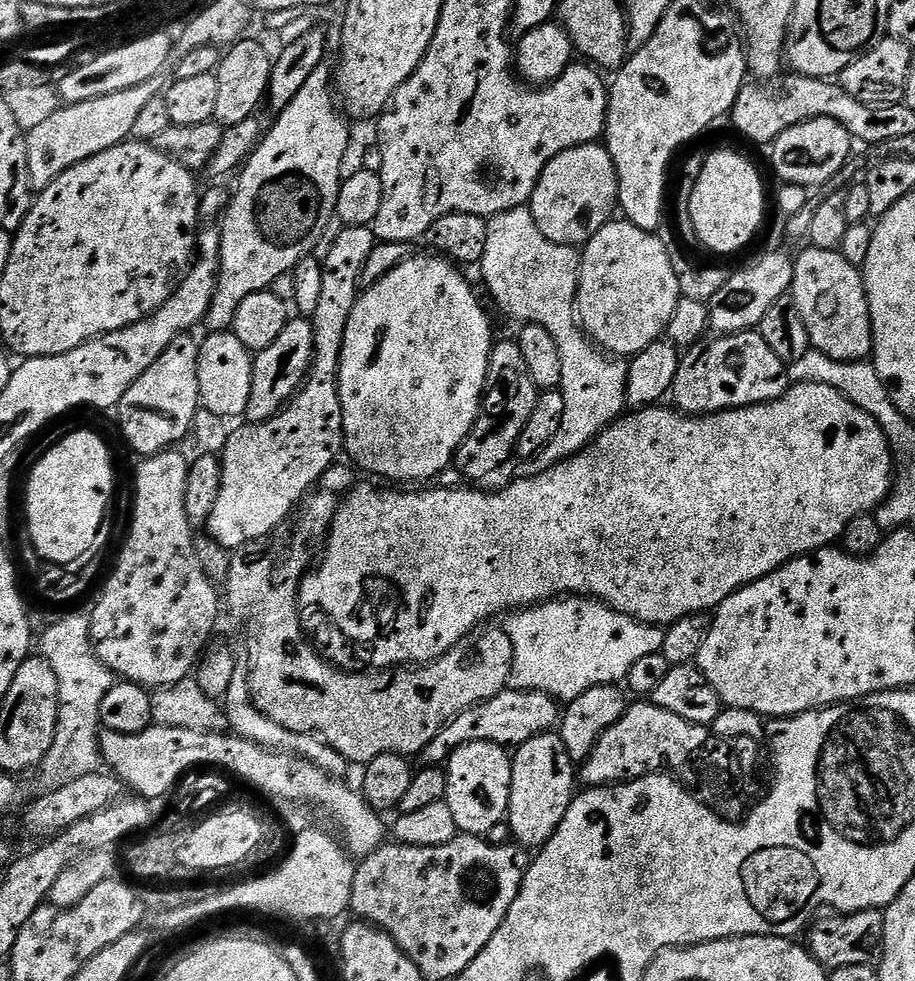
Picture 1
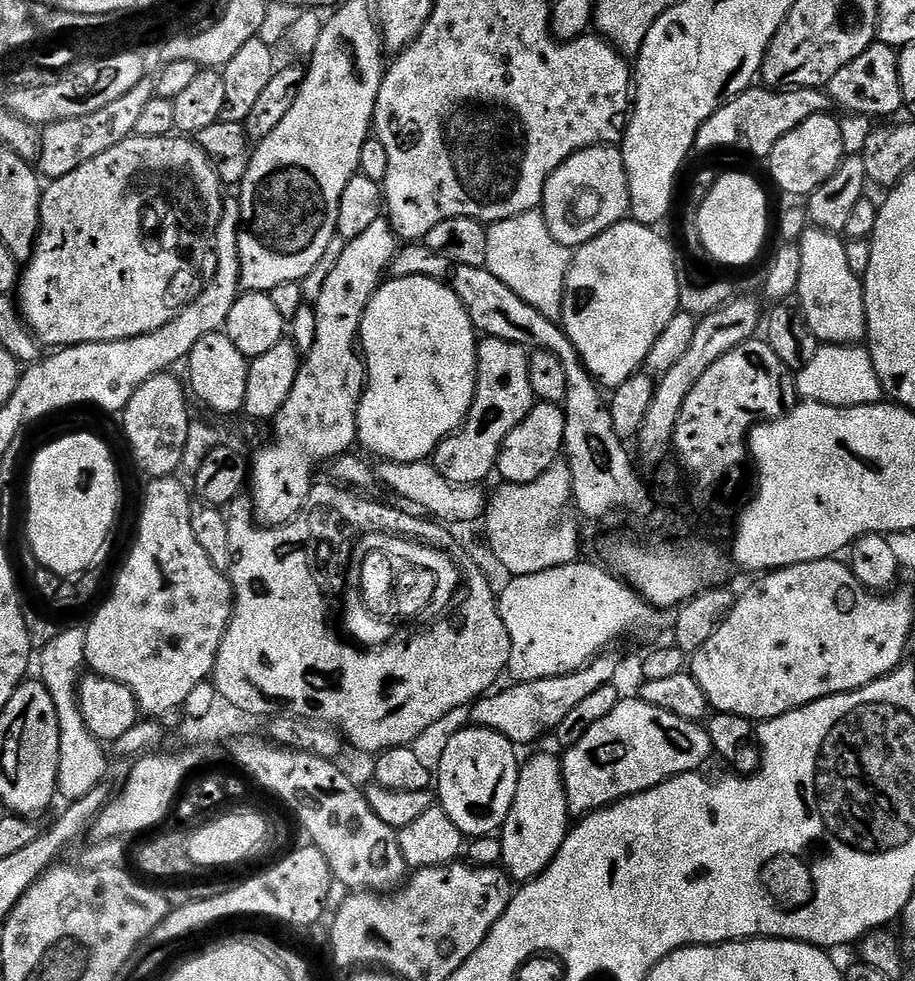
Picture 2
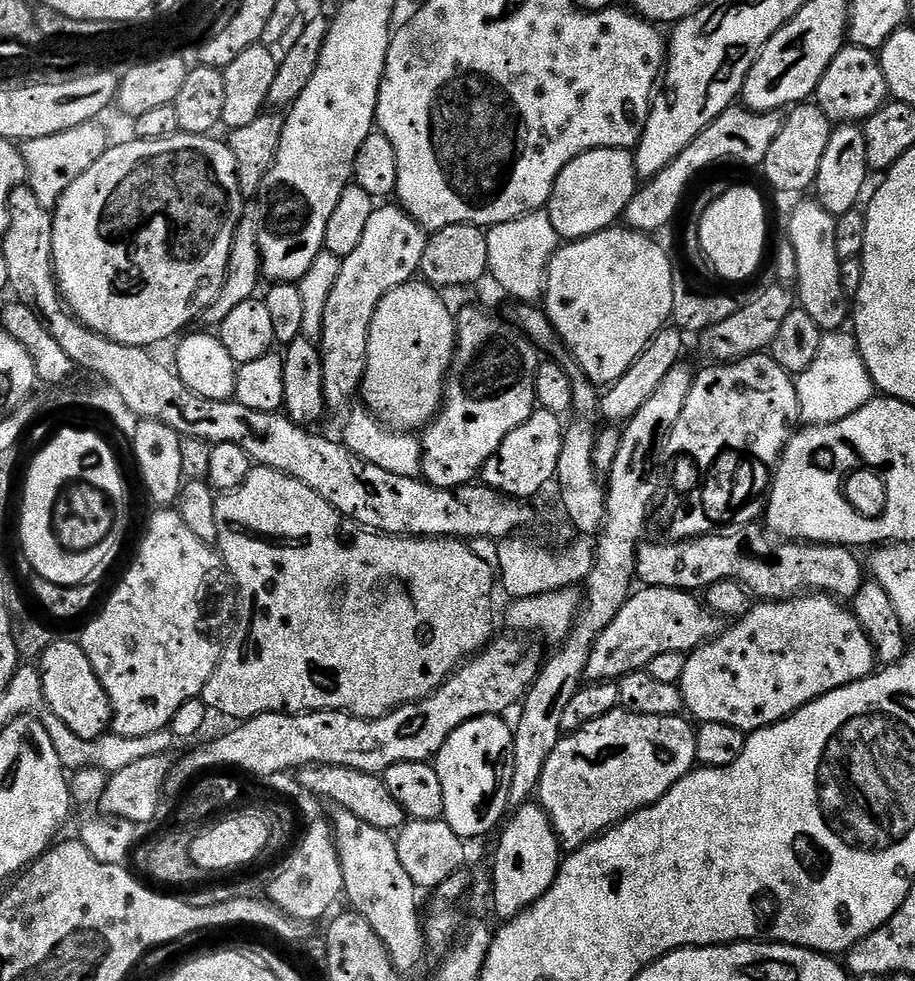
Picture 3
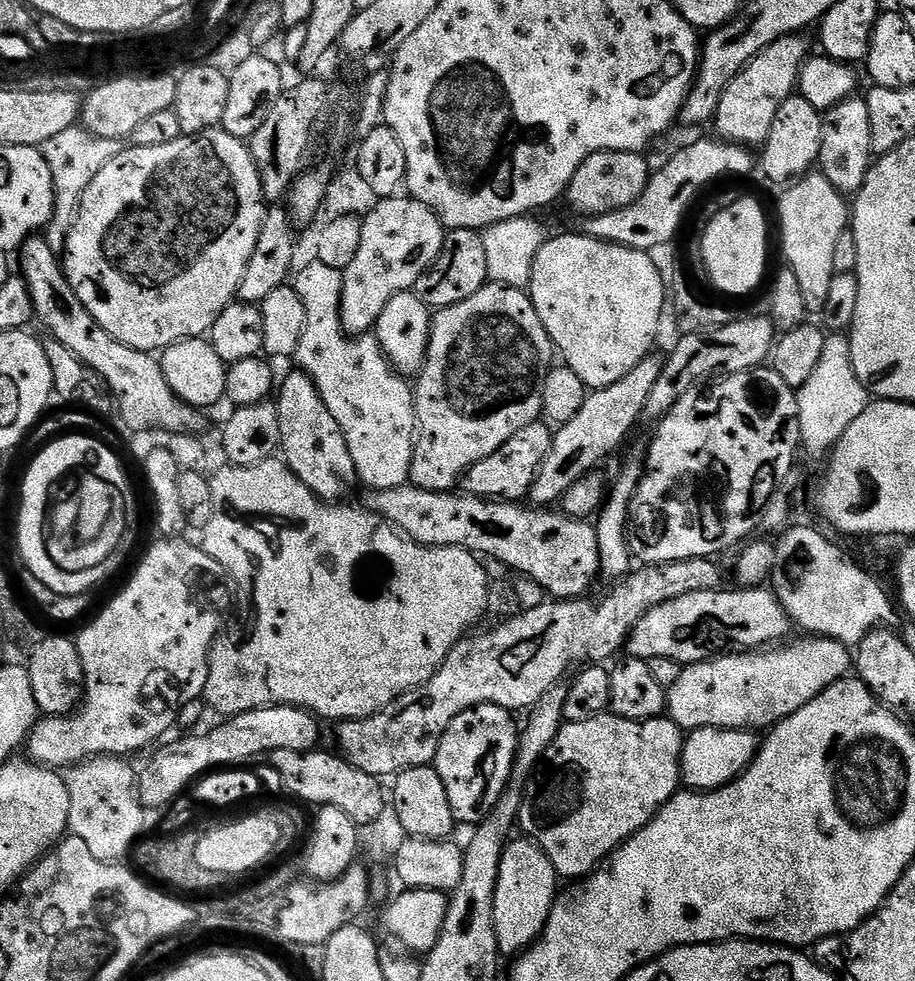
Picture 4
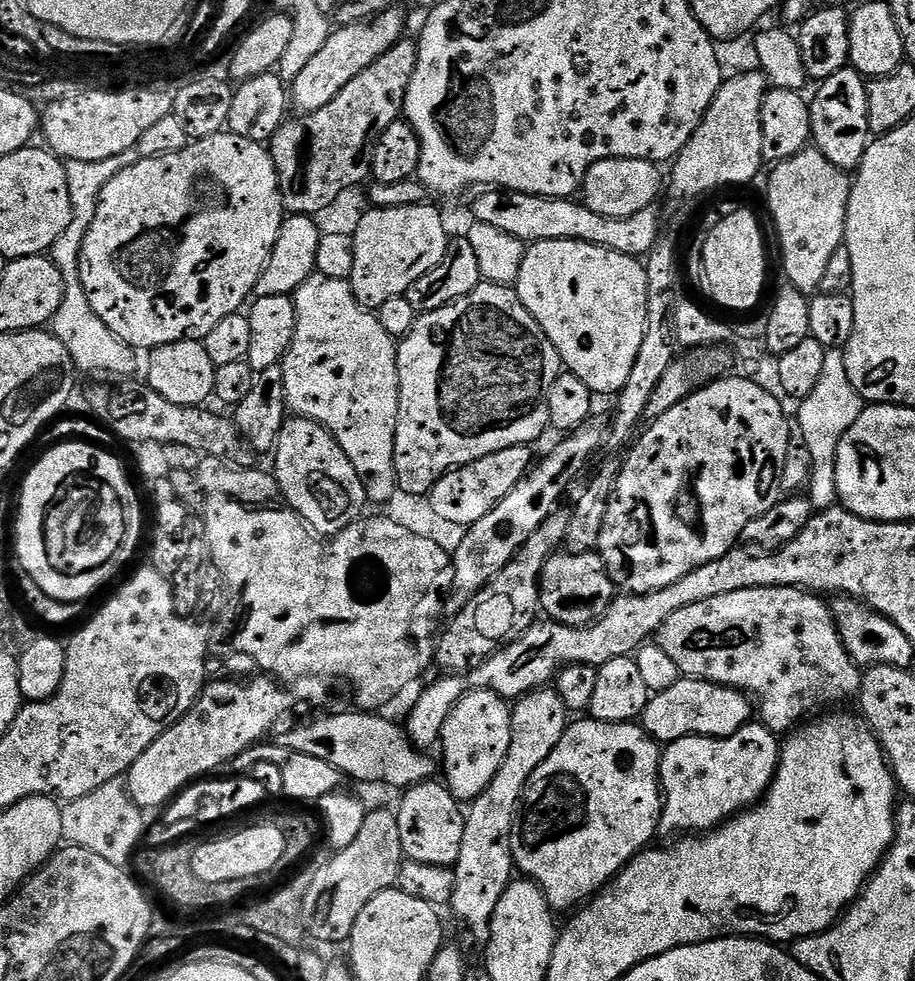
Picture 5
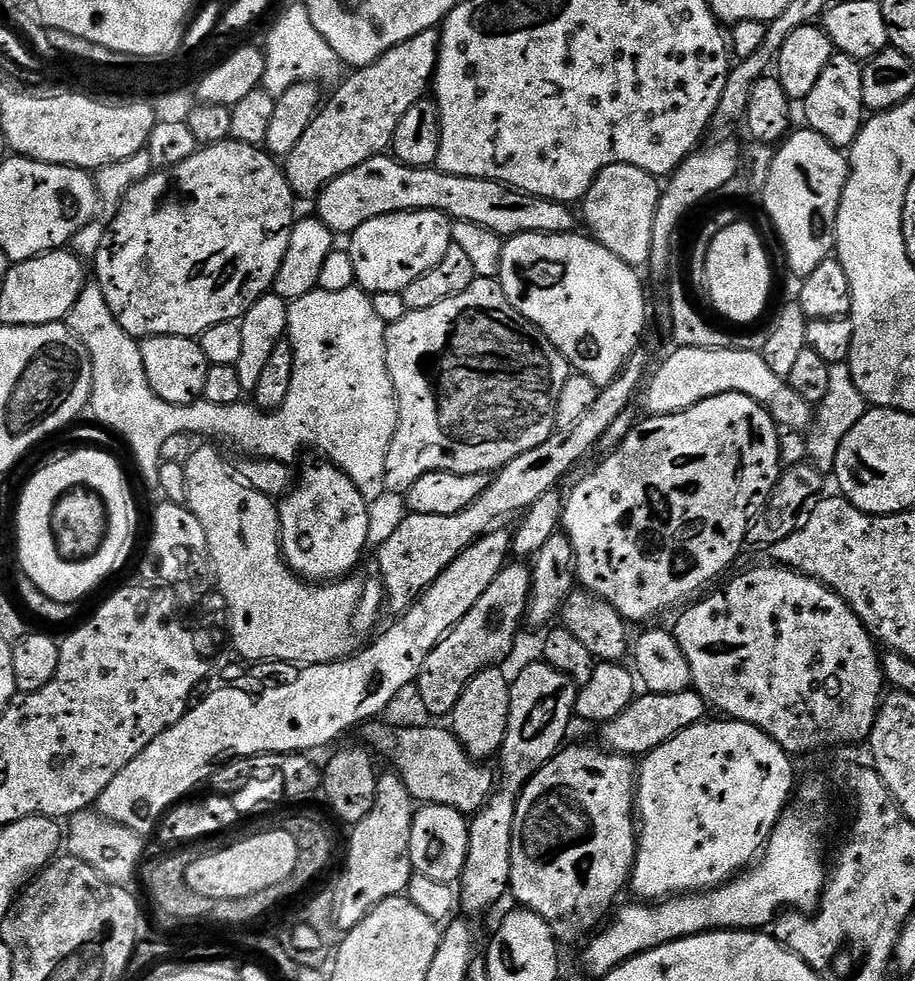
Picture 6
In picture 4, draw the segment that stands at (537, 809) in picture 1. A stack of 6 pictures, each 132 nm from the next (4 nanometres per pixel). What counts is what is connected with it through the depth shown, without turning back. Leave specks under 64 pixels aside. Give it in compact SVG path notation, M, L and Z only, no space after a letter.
M519 839L504 848L494 894L494 934L504 958L519 956L540 939L558 895L558 877L550 858L534 841Z

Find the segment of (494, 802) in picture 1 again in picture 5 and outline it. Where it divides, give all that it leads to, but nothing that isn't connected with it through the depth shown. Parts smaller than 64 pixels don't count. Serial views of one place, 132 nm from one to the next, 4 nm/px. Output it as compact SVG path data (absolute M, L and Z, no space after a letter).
M488 688L470 690L452 708L444 727L442 776L450 791L461 802L471 802L494 782L494 774L502 770L512 737L512 708L505 697Z

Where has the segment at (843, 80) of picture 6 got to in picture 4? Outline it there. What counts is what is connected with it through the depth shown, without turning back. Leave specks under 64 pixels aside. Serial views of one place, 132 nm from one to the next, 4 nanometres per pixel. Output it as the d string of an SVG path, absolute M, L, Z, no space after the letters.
M859 95L838 102L838 106L823 113L822 150L820 151L819 171L824 177L845 194L855 194L864 185L868 169L874 163L870 146L870 110L867 99Z

